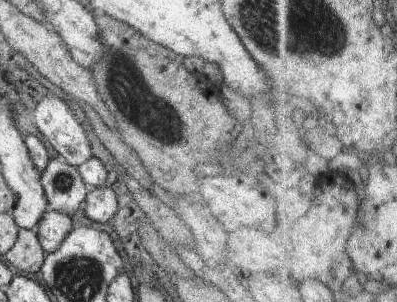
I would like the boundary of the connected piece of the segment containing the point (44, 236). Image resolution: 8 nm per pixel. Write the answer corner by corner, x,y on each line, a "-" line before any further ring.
47,209
34,230
45,253
52,253
73,230
72,219
66,213

